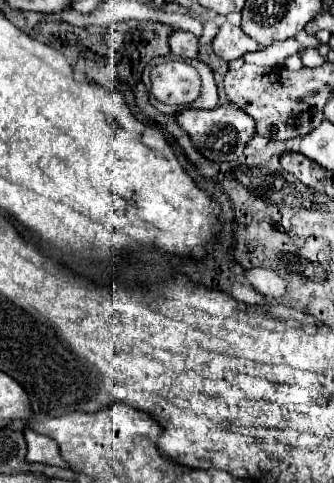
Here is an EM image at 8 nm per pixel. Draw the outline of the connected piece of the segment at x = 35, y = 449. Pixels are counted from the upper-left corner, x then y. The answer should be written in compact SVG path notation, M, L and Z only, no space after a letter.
M24 429L24 437L28 443L26 459L30 463L46 463L46 465L56 465L56 467L66 467L66 461L62 461L60 453L58 453L58 445L50 437L40 435L32 429Z

